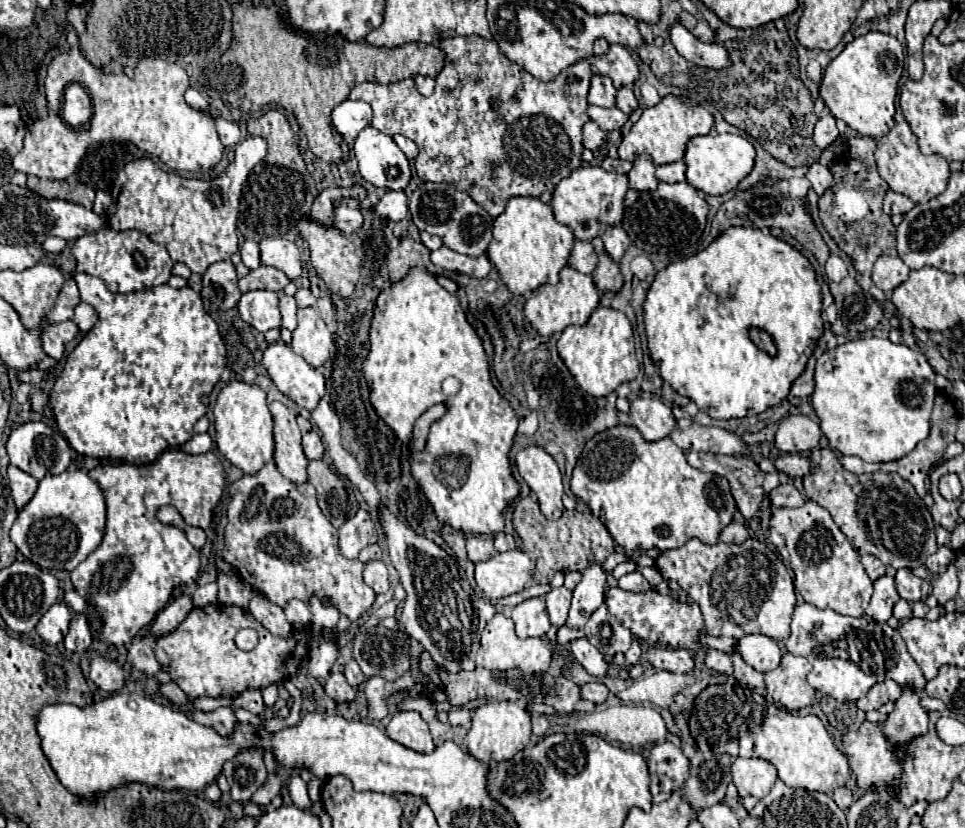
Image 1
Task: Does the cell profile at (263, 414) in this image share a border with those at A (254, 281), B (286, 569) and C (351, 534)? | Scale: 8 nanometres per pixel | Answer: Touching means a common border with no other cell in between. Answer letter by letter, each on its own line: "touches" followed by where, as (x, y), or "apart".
A: apart
B: touches (259, 469)
C: apart

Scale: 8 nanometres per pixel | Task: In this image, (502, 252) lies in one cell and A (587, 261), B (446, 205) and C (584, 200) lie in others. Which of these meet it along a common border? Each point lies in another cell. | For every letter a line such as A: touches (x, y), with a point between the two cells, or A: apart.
A: touches (570, 251)
B: touches (491, 235)
C: touches (561, 222)

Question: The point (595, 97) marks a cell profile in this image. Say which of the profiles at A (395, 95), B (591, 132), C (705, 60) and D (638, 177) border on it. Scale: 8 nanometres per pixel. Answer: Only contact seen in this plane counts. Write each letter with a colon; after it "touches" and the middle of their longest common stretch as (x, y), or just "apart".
A: touches (589, 88)
B: apart
C: apart
D: apart

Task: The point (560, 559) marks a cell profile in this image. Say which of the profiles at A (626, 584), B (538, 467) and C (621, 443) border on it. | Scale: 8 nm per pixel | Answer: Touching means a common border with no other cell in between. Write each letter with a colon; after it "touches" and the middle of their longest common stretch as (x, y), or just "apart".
A: apart
B: touches (542, 511)
C: touches (606, 528)

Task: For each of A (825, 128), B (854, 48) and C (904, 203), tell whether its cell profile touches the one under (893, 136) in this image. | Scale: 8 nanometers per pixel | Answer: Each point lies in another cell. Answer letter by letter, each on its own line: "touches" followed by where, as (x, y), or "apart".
A: apart
B: touches (887, 132)
C: touches (903, 194)

